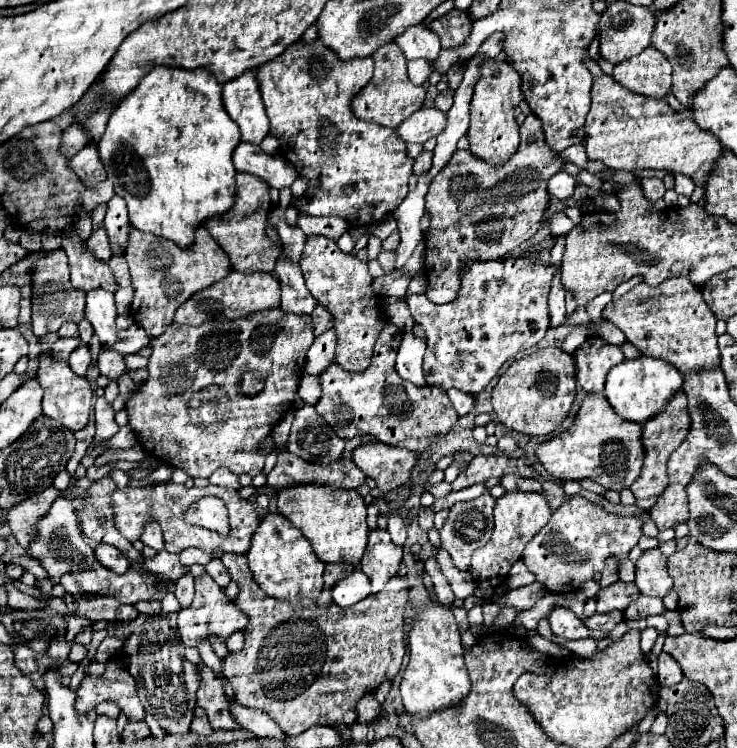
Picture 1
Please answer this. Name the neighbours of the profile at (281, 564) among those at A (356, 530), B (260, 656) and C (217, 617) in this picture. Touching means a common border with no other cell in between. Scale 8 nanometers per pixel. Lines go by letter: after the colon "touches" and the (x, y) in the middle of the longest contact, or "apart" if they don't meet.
A: touches (302, 535)
B: touches (254, 577)
C: apart

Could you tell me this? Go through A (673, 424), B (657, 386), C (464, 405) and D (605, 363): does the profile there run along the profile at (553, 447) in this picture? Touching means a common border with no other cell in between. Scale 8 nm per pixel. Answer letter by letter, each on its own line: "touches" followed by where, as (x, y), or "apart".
A: touches (643, 456)
B: touches (619, 413)
C: apart
D: touches (596, 391)

